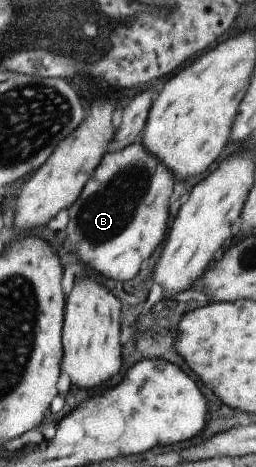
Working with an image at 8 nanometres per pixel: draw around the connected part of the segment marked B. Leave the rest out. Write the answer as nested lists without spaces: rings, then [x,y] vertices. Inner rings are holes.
[[[134,141],[116,153],[106,153],[76,201],[68,208],[70,219],[66,237],[70,241],[70,249],[74,251],[76,257],[86,261],[88,267],[102,273],[104,277],[118,281],[134,277],[142,261],[146,261],[152,255],[152,251],[162,243],[166,235],[166,217],[168,217],[166,205],[172,187],[174,187],[172,173],[154,155],[150,155],[140,141]]]

